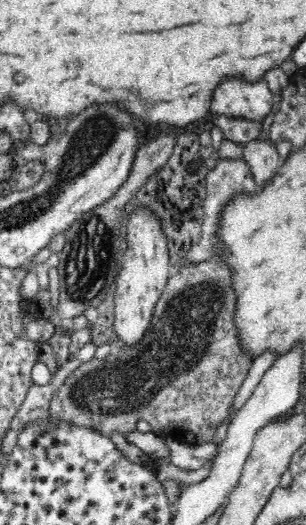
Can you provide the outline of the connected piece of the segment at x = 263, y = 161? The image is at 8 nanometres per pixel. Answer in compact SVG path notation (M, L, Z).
M269 139L246 142L242 146L242 151L243 158L247 161L257 183L257 189L273 178L282 163L277 148Z

